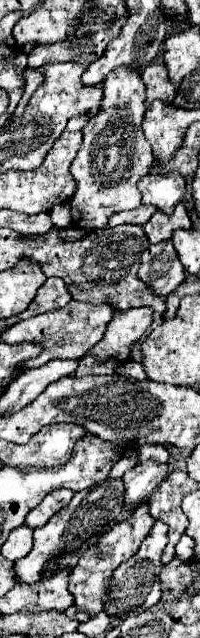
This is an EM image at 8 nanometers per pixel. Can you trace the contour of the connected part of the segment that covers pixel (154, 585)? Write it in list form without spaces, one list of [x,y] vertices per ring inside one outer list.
[[[157,520],[151,534],[143,540],[139,552],[129,558],[127,562],[123,562],[119,568],[113,570],[111,576],[111,586],[109,586],[109,594],[105,598],[105,612],[115,618],[117,622],[125,620],[125,616],[129,616],[131,612],[145,612],[149,610],[153,604],[159,602],[161,598],[161,580],[159,580],[159,572],[163,568],[161,562],[161,554],[163,548],[167,544],[167,524]]]

